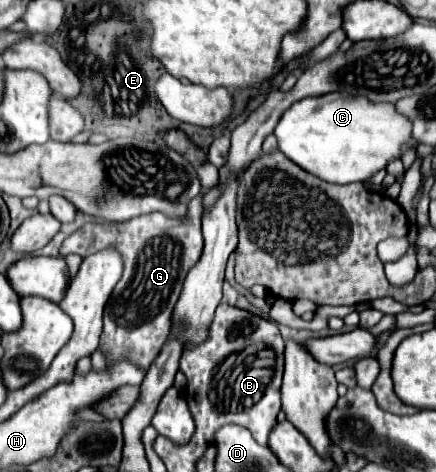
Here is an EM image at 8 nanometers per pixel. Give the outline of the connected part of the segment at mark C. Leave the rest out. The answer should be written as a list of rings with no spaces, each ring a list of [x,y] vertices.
[[[330,92],[318,98],[312,96],[292,104],[280,118],[274,134],[278,138],[278,150],[282,150],[292,162],[296,162],[306,172],[332,184],[366,182],[376,172],[384,170],[392,160],[402,158],[404,148],[416,150],[420,144],[412,136],[412,122],[404,114],[400,114],[394,104],[372,102],[366,96],[346,96],[342,92]]]

